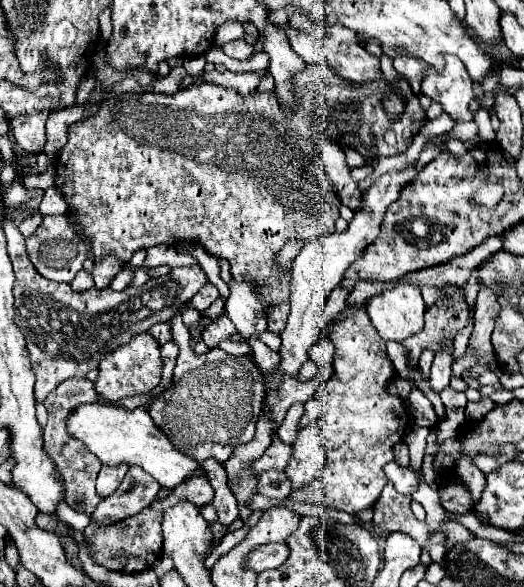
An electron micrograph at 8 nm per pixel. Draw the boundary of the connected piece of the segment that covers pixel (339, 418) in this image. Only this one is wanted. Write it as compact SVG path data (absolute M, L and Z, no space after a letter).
M365 306L347 308L339 322L321 332L321 338L331 340L335 346L333 376L315 392L315 398L327 404L318 420L325 438L327 472L315 486L303 490L303 494L291 494L291 498L335 506L353 514L373 508L387 484L383 466L393 460L393 446L403 442L407 432L407 402L387 392L389 380L395 378L395 368L387 358L383 338L371 326Z

